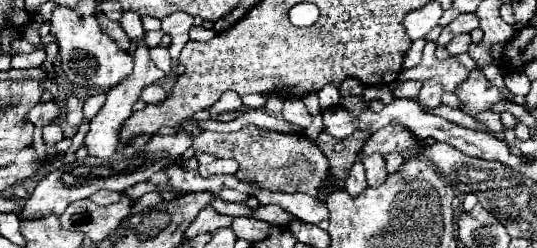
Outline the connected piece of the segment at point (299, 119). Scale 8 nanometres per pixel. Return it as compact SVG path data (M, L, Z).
M298 98L284 100L284 118L300 128L308 128L312 124L312 114L306 110L304 102Z

